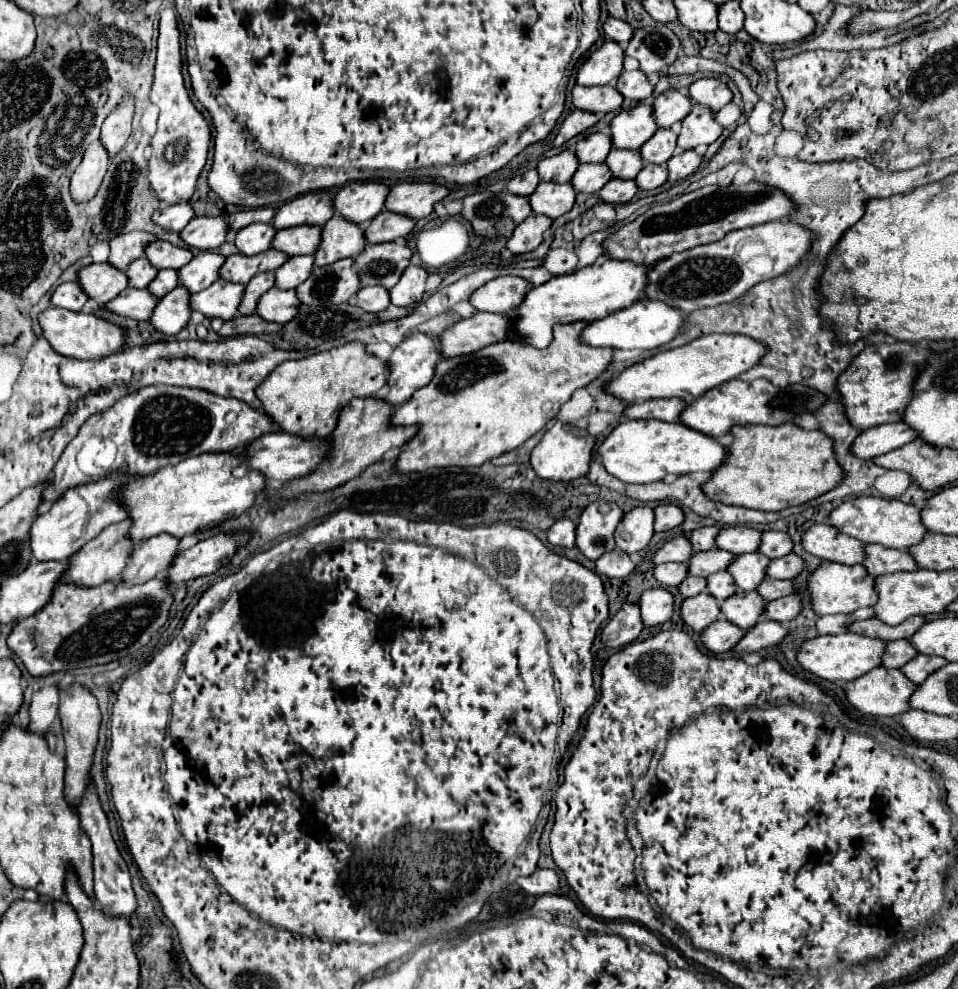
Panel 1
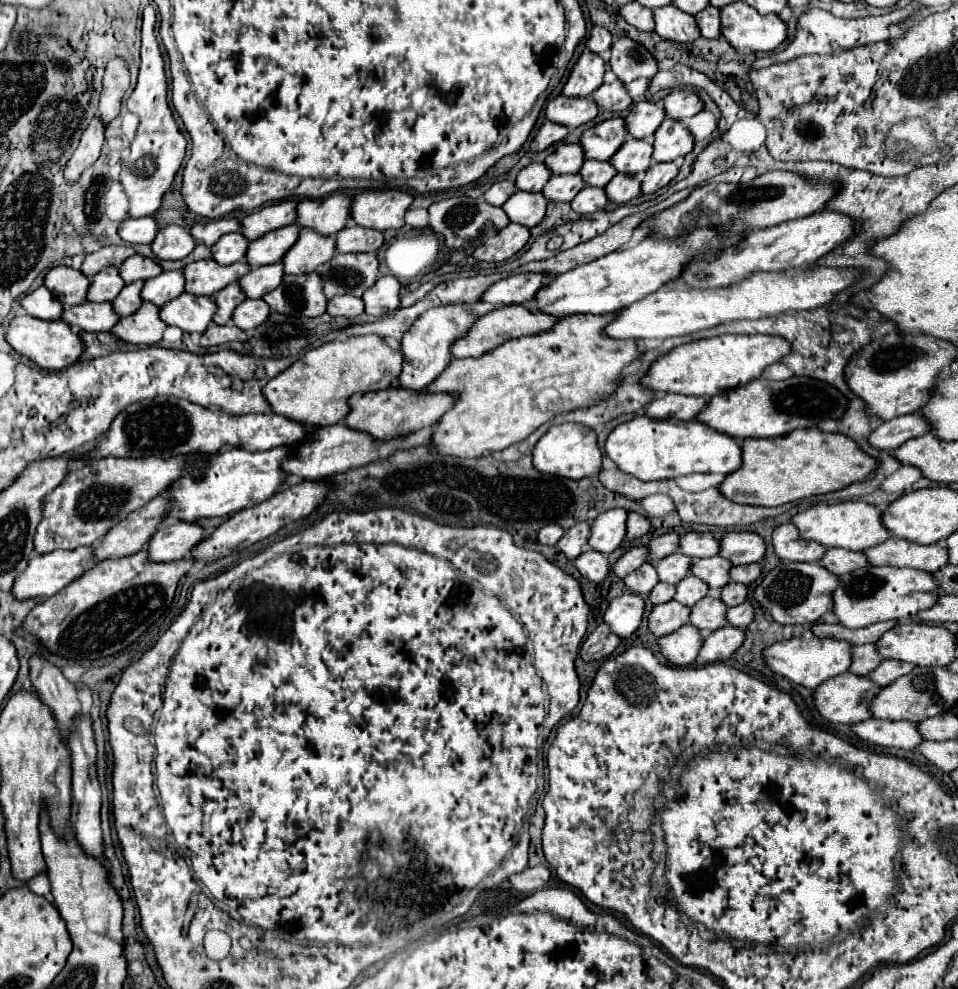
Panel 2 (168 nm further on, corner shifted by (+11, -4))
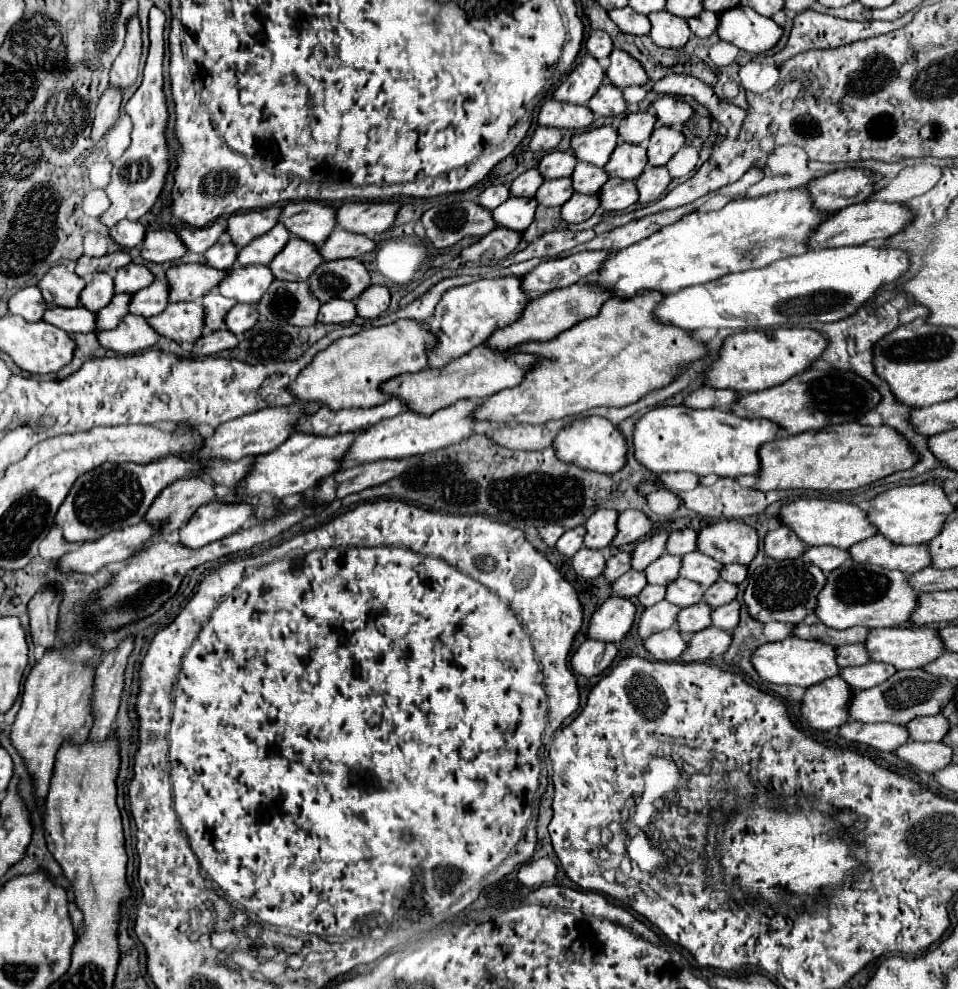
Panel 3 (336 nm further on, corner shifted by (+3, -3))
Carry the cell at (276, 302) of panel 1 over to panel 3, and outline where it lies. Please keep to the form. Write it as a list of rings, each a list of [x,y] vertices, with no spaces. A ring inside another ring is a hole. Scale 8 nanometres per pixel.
[[[236,304],[226,316],[226,326],[230,332],[242,334],[248,332],[258,322],[258,318],[260,314],[256,310],[256,304]]]

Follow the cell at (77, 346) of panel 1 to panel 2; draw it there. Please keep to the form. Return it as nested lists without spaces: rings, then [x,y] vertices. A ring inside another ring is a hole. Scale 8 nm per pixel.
[[[20,315],[10,321],[6,329],[6,341],[16,353],[20,353],[22,357],[34,361],[38,367],[48,371],[58,371],[72,365],[84,349],[82,339],[64,321],[40,321],[28,315]]]

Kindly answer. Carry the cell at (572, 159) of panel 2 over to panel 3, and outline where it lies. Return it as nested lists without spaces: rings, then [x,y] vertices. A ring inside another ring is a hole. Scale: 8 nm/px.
[[[548,152],[540,164],[538,164],[538,170],[542,172],[542,176],[546,180],[552,180],[552,178],[564,178],[564,176],[572,176],[574,168],[576,168],[578,160],[572,152]]]

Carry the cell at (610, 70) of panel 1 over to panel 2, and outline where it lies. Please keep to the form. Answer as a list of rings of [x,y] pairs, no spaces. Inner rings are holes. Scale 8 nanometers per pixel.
[[[584,49],[584,53],[580,55],[580,59],[570,71],[570,77],[562,89],[562,95],[588,97],[592,91],[596,91],[602,85],[604,71],[606,71],[604,61],[596,53]]]

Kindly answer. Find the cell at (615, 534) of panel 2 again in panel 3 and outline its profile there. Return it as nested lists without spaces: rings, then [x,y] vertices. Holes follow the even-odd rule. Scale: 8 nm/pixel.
[[[600,508],[594,512],[586,522],[586,536],[584,546],[586,548],[608,548],[618,534],[618,512]]]

